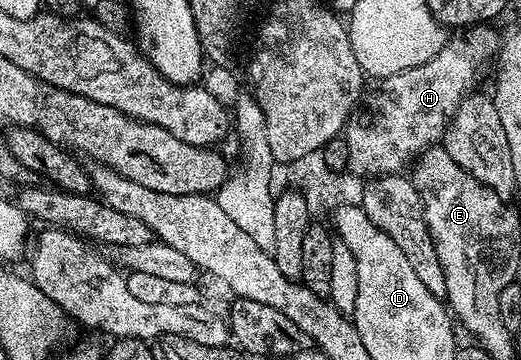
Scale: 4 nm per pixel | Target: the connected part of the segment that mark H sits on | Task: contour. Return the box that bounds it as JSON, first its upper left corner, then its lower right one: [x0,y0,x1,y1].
[346,26,500,175]

